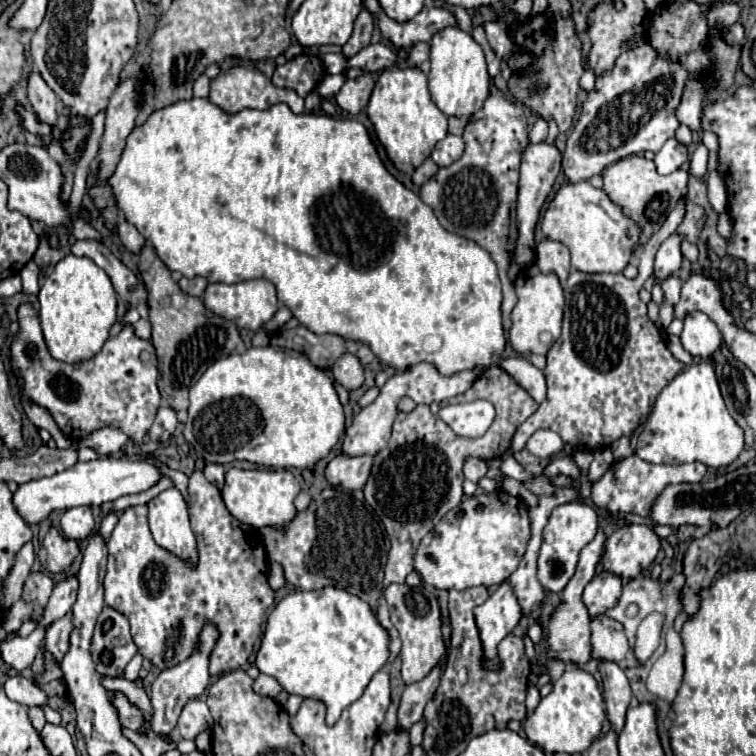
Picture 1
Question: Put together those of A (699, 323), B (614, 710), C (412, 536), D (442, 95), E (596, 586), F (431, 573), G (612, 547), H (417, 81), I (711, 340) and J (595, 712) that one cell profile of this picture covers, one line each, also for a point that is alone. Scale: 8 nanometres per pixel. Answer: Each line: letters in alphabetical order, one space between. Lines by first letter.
A I
B
C
D
E
F
G
H
J

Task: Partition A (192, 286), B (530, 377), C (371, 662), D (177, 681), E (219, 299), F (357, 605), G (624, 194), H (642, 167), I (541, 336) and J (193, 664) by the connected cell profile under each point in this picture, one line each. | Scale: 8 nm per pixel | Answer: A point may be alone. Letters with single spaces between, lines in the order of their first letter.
A
B
C F
D J
E
G H
I

